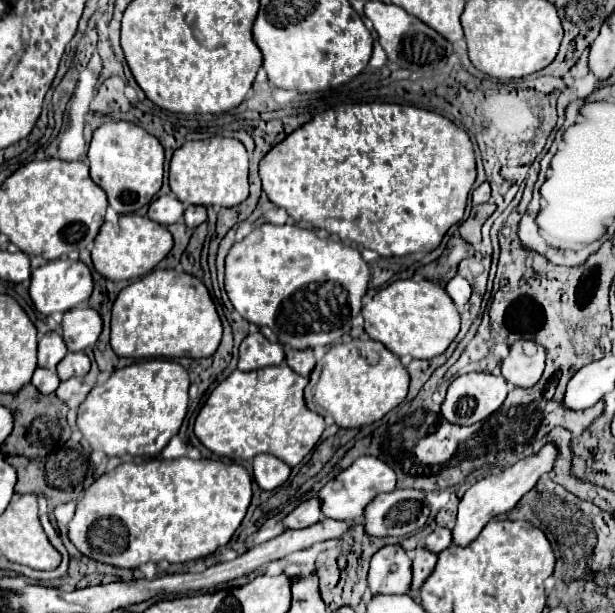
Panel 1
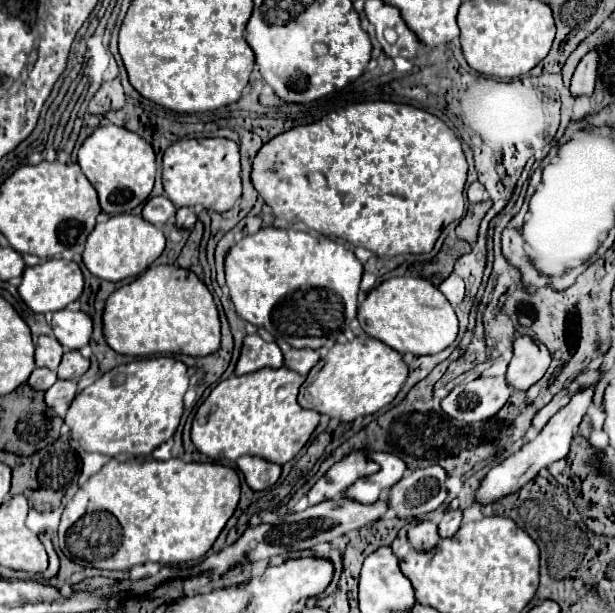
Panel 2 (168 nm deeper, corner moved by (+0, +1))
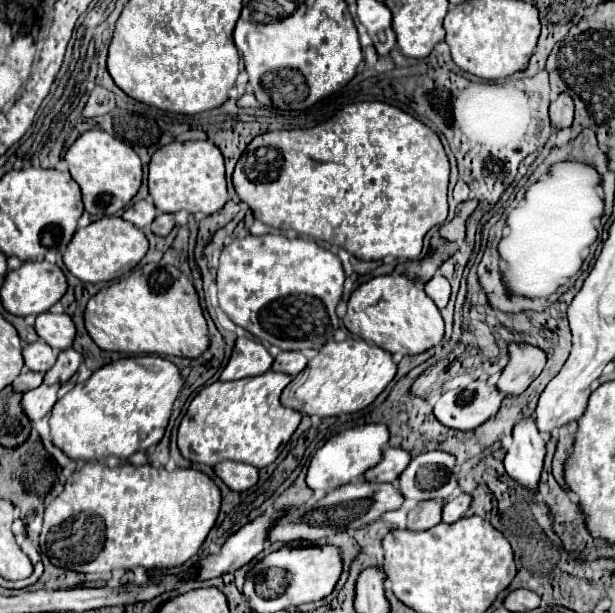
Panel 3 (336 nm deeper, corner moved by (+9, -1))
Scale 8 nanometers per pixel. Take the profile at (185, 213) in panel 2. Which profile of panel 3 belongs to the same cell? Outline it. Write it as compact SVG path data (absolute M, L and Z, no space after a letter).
M157 214L157 218L151 224L151 232L157 236L167 236L175 228L175 214Z

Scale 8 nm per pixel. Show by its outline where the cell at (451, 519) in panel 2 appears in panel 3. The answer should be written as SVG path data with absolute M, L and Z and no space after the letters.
M459 494L459 496L451 498L451 500L445 504L445 508L443 508L443 514L441 514L443 522L445 522L445 524L457 522L457 520L465 514L465 510L469 508L469 504L471 504L471 496L469 496L469 494Z

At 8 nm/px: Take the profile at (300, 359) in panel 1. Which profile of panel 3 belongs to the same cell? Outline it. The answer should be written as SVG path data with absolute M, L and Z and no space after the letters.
M281 352L275 358L271 370L283 372L283 374L289 374L289 376L297 376L305 366L307 366L307 358L301 352Z

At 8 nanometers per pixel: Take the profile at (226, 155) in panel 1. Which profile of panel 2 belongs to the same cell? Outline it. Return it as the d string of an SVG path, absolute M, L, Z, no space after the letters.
M200 138L174 142L162 158L164 192L176 208L201 205L206 210L226 212L242 196L238 144L226 138Z

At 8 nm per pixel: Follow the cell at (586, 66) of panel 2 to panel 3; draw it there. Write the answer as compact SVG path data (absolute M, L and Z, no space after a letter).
M559 94L553 102L551 102L551 108L549 108L549 114L551 114L551 122L555 128L567 128L573 124L573 114L575 114L575 104L573 104L573 98L565 94Z

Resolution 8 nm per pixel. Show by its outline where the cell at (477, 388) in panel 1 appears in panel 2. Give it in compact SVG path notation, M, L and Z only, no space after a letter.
M476 378L468 384L458 384L442 400L442 410L454 420L488 420L506 404L510 394L512 390L504 378Z

